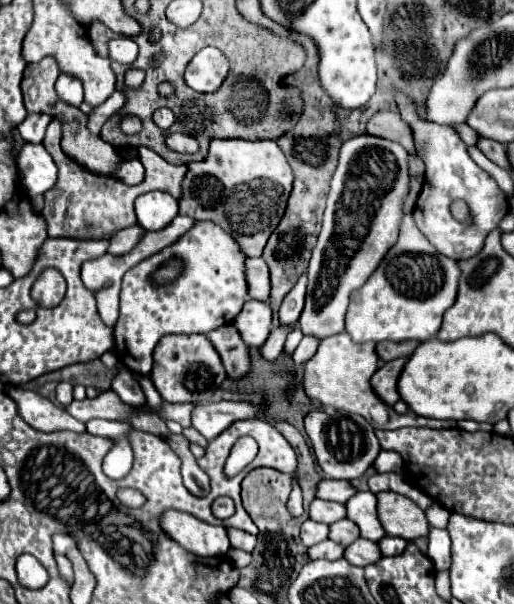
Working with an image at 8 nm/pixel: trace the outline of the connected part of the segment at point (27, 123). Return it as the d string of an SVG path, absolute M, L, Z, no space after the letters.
M29 113L25 121L19 125L19 133L27 143L41 143L45 137L45 129L51 123L53 117L49 115L39 115L39 113Z

